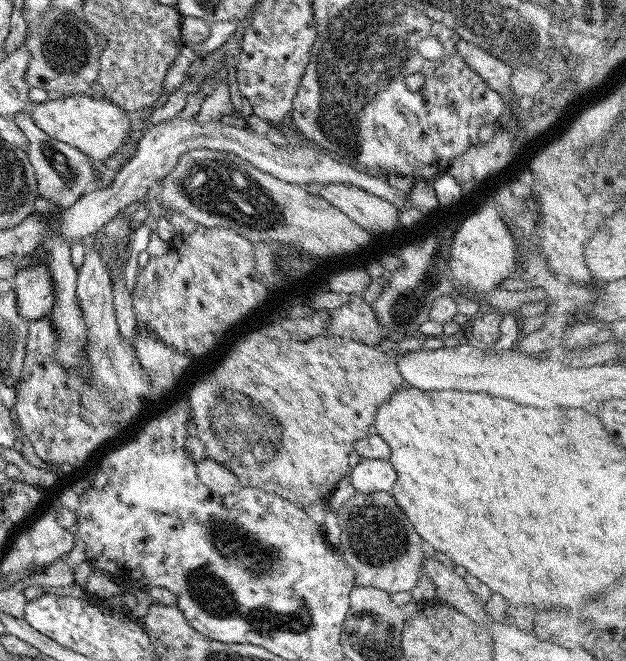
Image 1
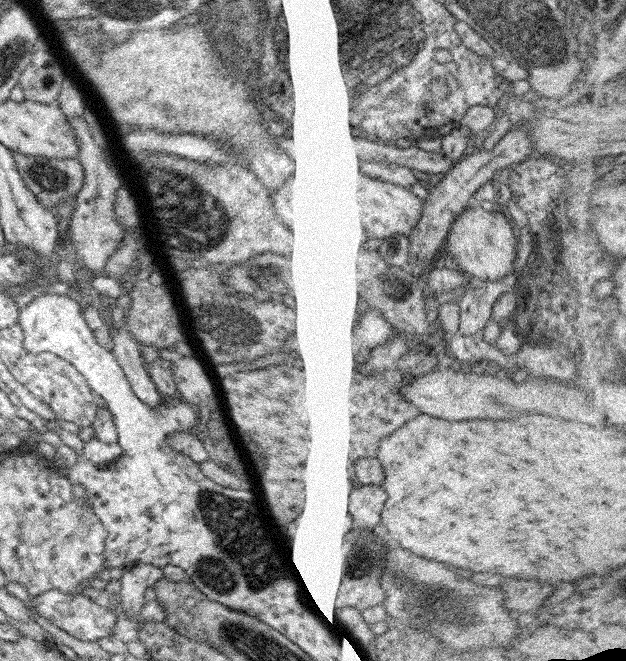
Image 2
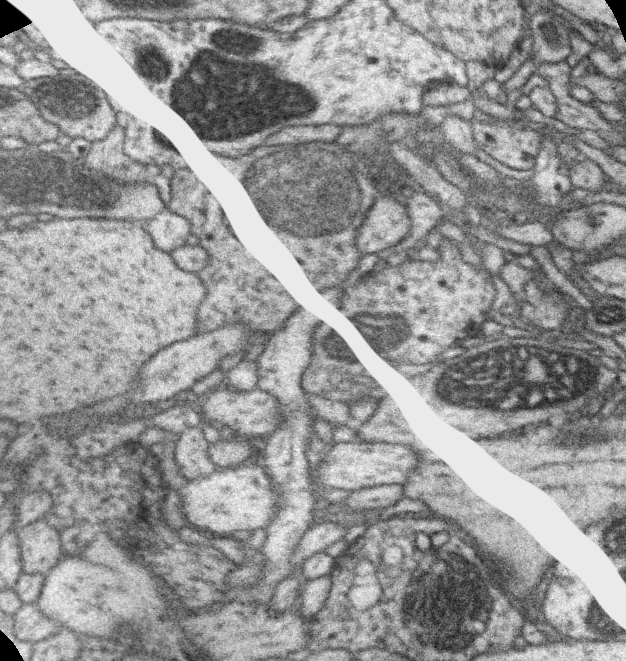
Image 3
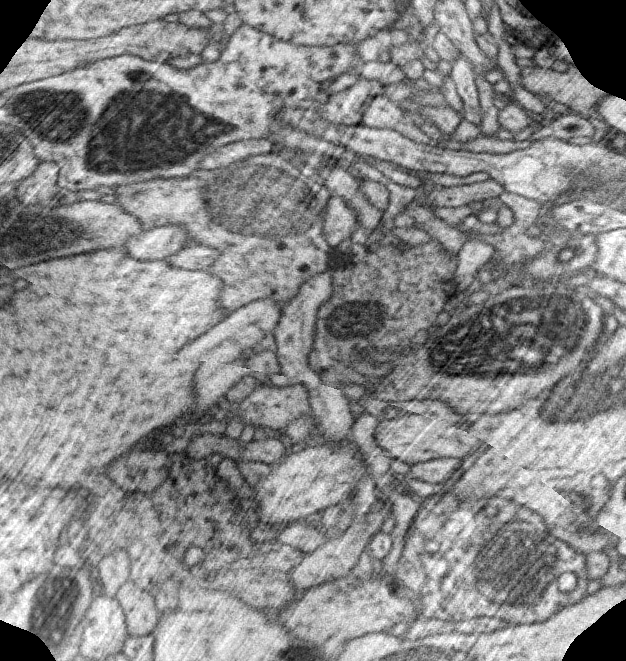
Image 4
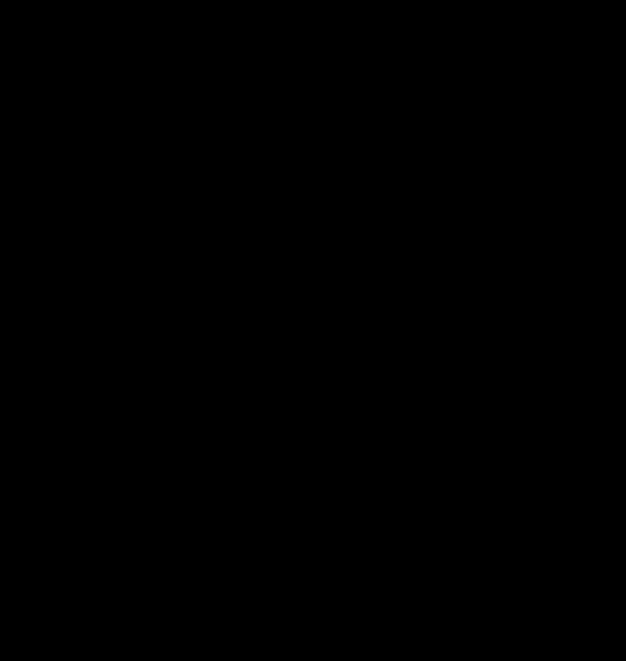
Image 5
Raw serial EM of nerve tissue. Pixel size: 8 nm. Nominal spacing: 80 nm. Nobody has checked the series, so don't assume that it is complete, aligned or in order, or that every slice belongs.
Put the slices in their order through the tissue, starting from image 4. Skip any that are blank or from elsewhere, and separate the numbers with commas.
4, 3, 2, 1

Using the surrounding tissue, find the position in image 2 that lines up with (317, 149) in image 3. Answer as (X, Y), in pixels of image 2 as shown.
(220, 463)

